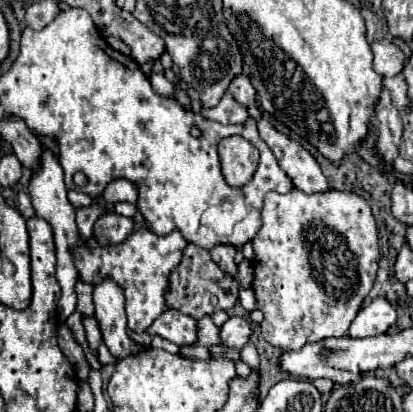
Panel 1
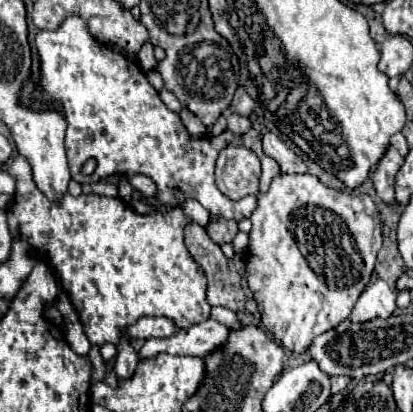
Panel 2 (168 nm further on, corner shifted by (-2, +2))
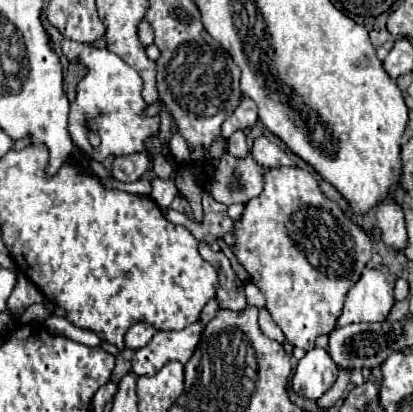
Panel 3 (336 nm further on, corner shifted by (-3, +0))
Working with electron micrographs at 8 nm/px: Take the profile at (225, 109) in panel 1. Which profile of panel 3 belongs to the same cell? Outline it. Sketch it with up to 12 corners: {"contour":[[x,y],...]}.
{"contour":[[236,131],[228,139],[228,153],[246,157],[248,145],[244,131]]}

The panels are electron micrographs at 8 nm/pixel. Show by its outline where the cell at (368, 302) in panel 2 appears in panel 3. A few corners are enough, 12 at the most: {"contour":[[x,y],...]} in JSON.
{"contour":[[366,269],[348,291],[336,327],[384,321],[394,287],[378,269]]}

